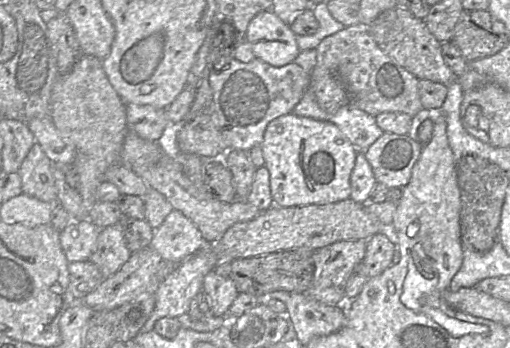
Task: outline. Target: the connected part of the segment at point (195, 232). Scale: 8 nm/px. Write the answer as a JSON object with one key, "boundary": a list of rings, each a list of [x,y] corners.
{"boundary":[[[173,209],[154,230],[150,247],[166,262],[178,265],[207,243],[197,226],[182,212]]]}

